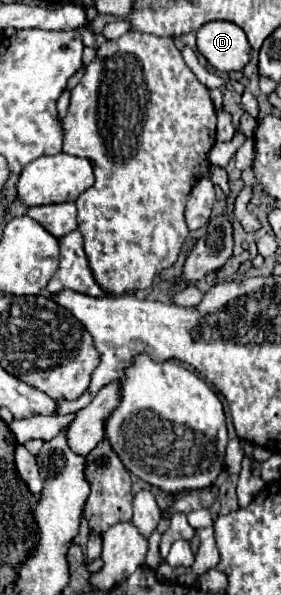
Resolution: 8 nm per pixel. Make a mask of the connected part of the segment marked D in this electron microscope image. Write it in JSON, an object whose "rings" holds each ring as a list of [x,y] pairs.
{"rings":[[[212,20],[196,32],[198,50],[218,72],[242,70],[250,62],[250,44],[240,26],[228,20]]]}

